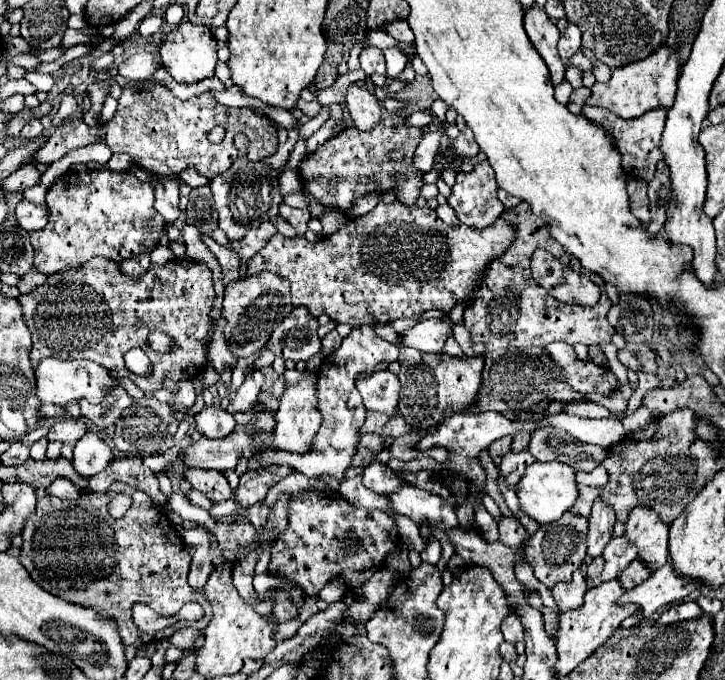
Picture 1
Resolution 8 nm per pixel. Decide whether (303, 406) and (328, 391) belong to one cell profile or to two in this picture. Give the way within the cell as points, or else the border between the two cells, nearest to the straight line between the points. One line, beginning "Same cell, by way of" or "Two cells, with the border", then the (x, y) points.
Two cells, with the border (272, 443), (273, 449), (276, 449), (278, 452), (298, 454), (312, 452), (312, 446), (322, 421), (322, 413), (317, 408), (317, 373)

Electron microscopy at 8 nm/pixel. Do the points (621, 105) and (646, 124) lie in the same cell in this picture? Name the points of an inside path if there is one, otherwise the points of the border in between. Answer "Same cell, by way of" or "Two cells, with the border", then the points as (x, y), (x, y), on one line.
Two cells, with the border (586, 104), (605, 108), (622, 120), (633, 120), (658, 108), (667, 110)

